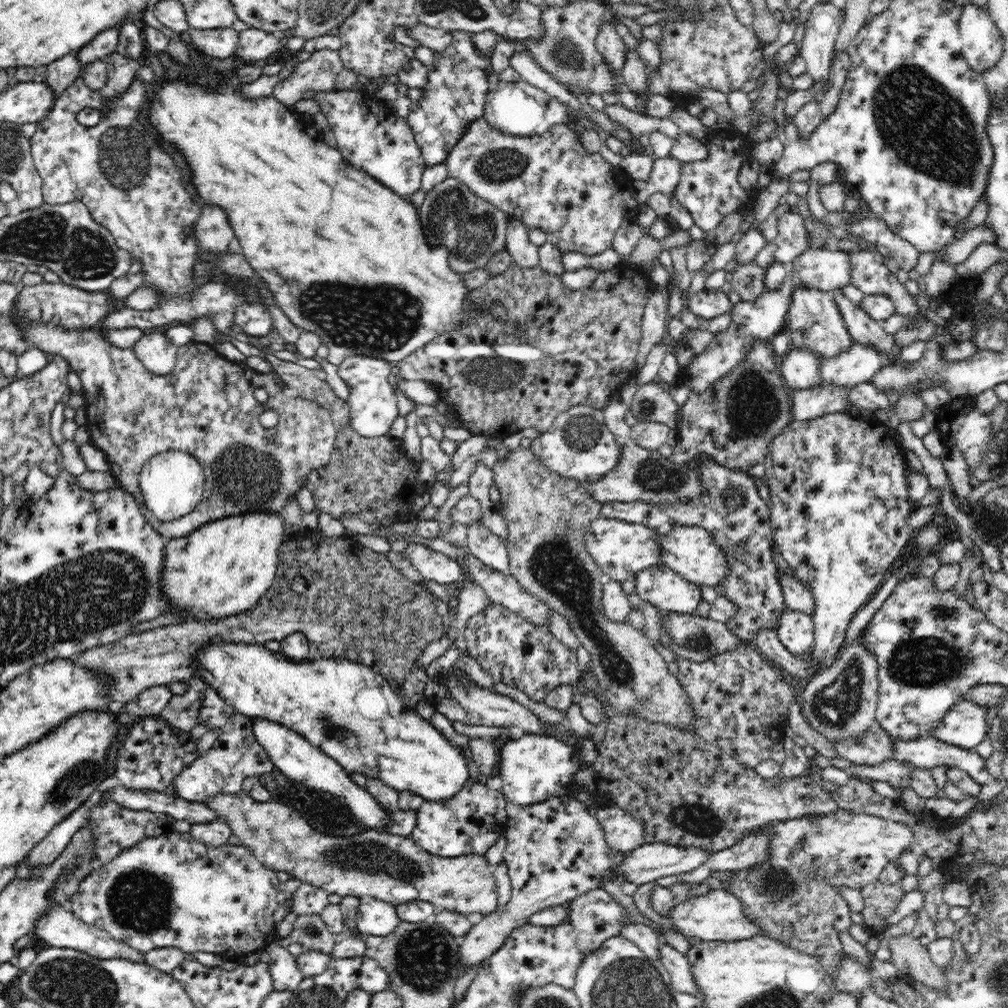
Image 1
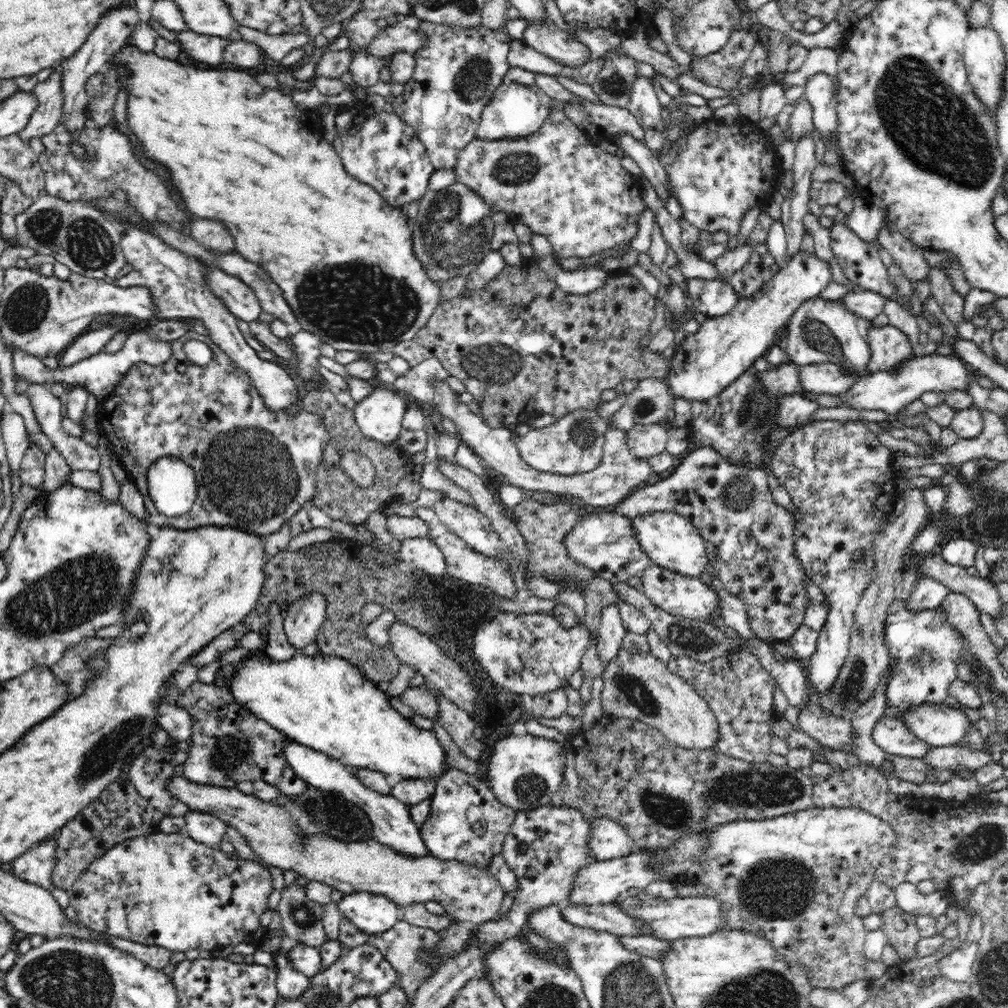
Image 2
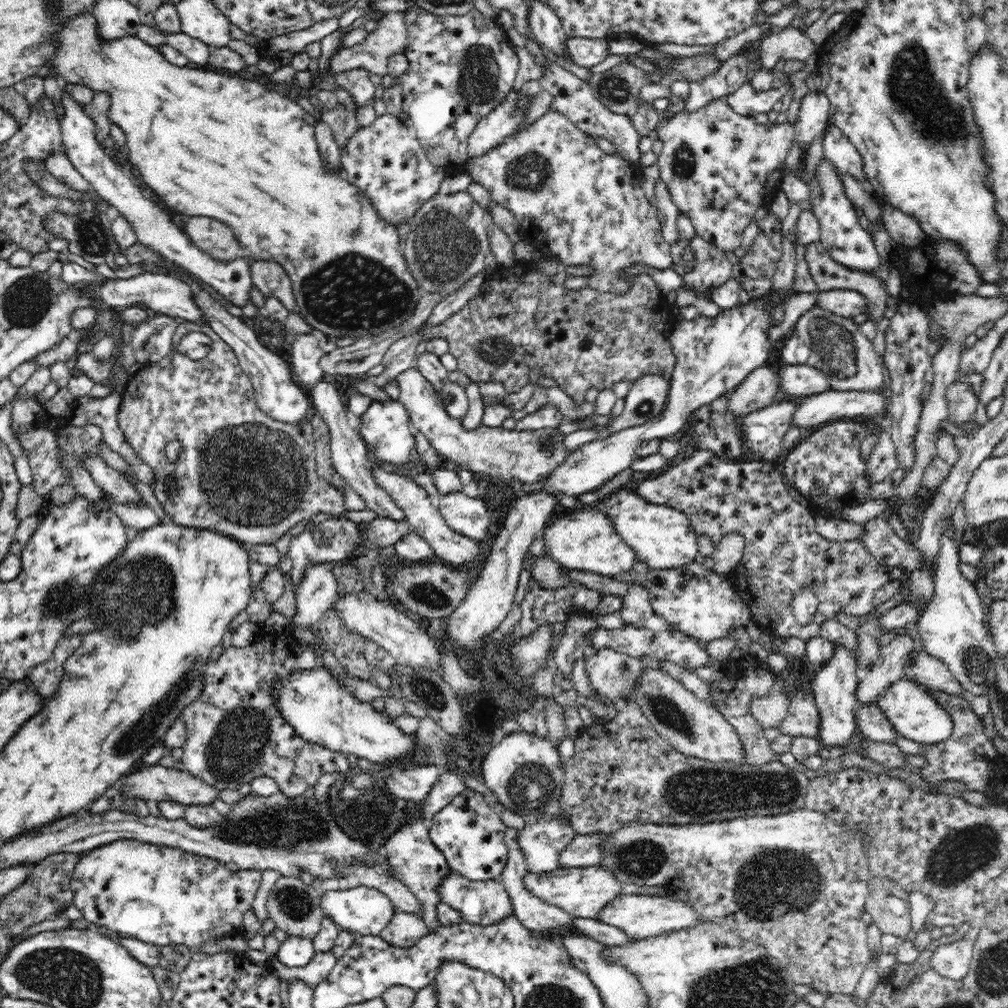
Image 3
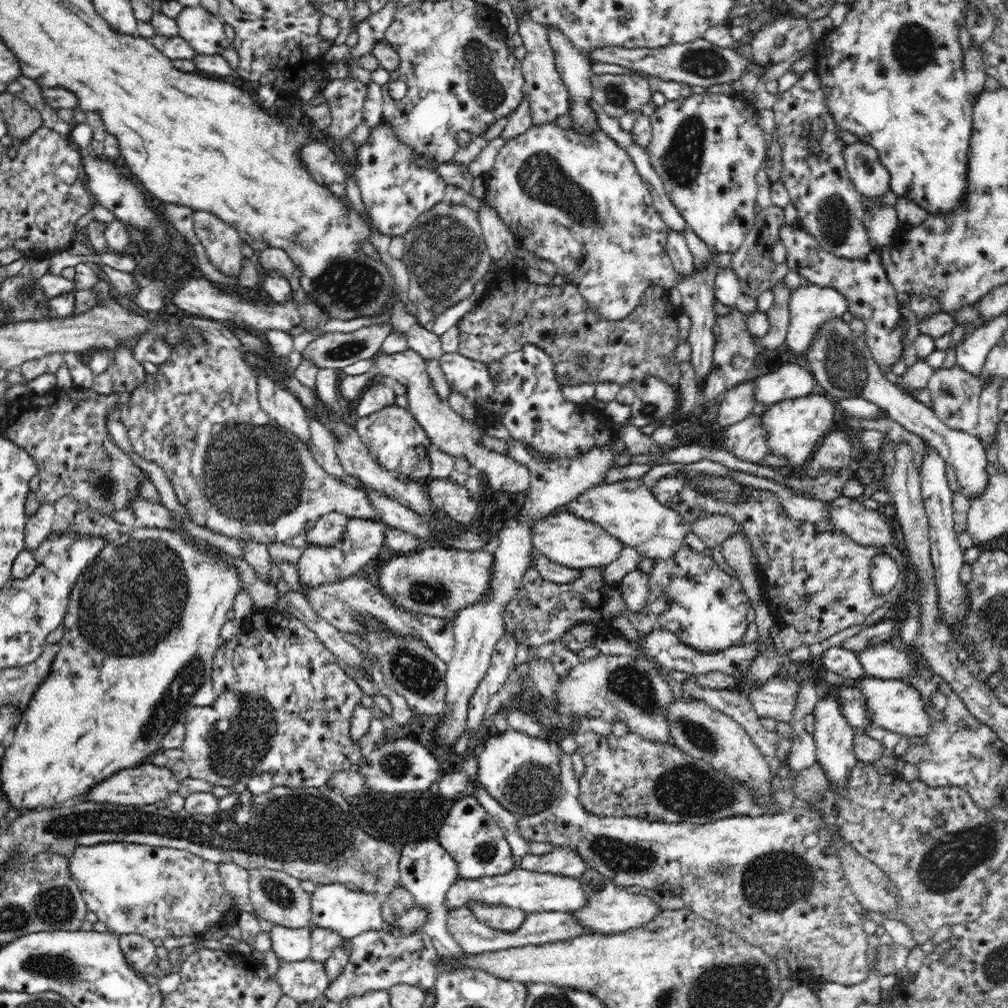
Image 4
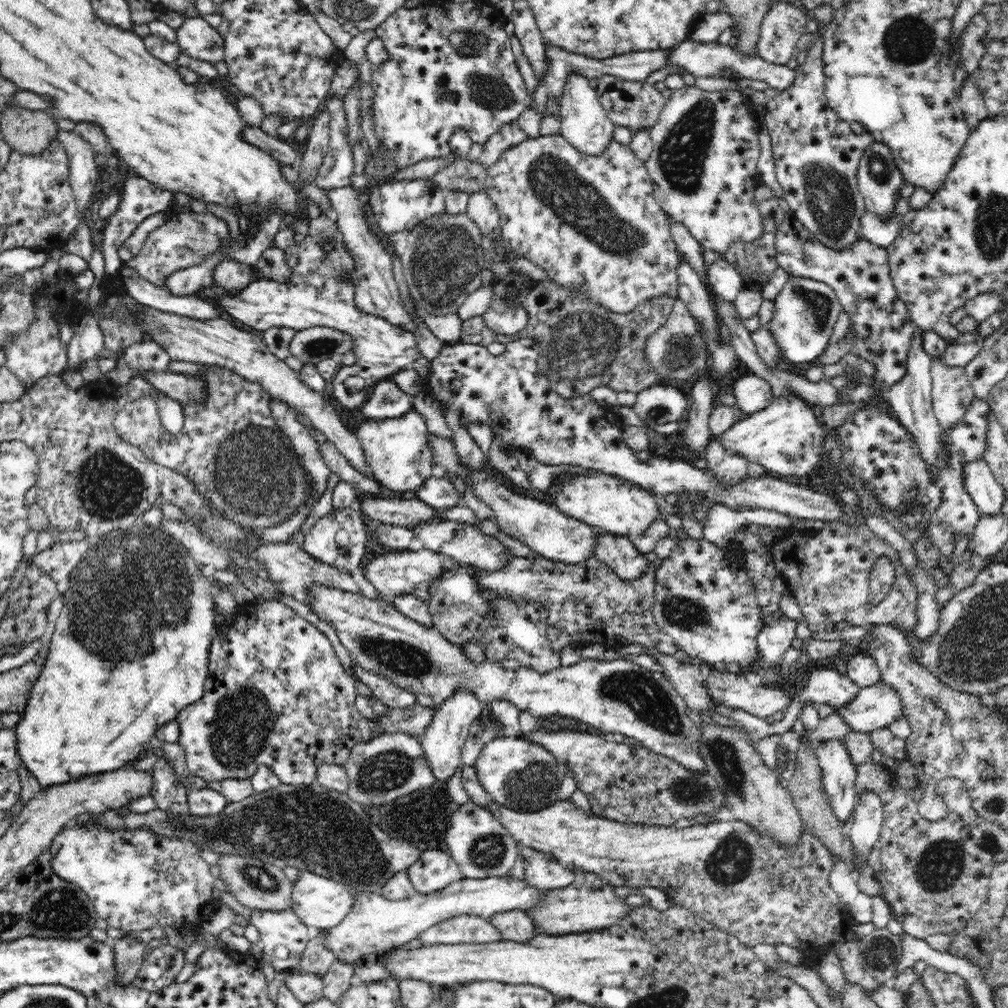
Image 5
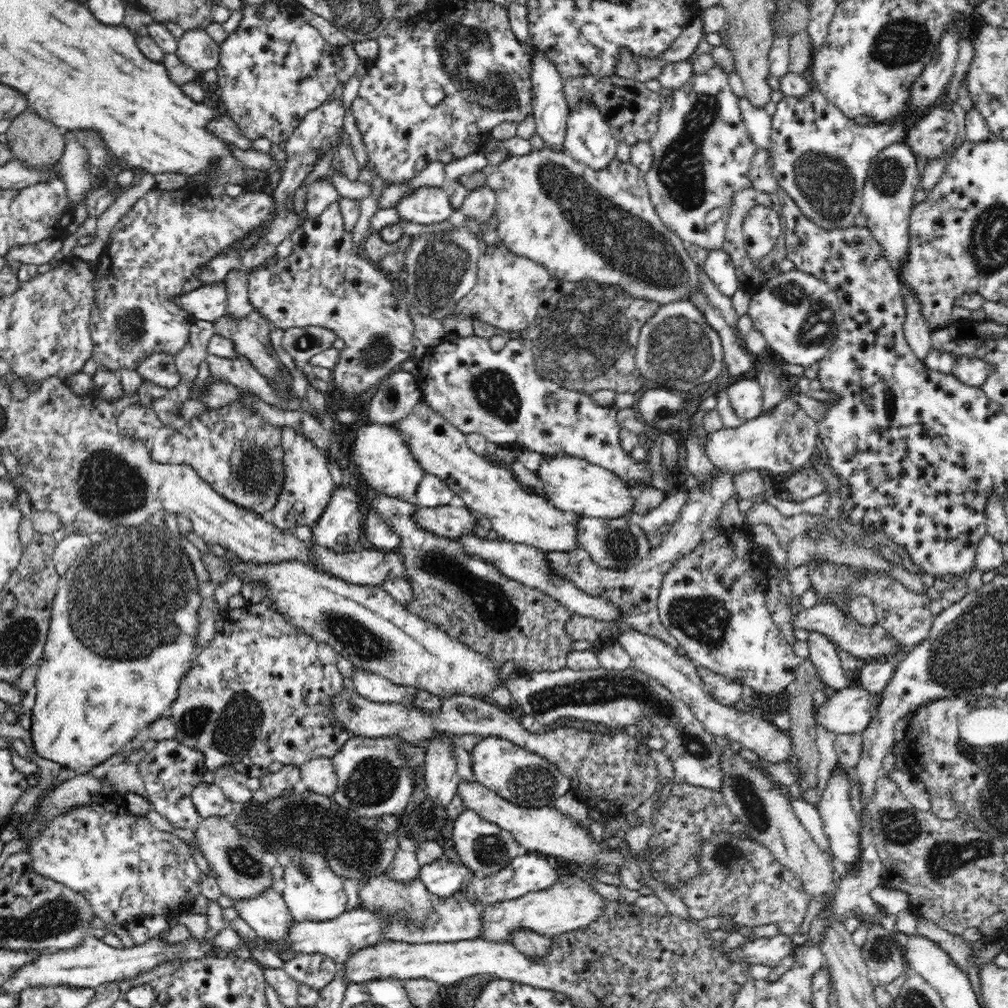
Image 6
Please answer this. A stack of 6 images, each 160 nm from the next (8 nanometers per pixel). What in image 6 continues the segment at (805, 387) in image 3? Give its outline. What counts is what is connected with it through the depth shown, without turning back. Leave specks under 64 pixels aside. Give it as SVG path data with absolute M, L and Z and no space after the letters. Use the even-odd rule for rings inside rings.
M754 377L737 380L727 388L727 393L741 420L753 420L763 412L763 390Z

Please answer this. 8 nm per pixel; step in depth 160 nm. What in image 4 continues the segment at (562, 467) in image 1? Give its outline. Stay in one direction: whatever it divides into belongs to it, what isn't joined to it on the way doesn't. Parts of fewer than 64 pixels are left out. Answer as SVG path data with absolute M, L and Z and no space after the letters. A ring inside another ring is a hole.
M412 349L395 355L384 355L380 352L375 356L375 365L367 373L356 376L342 375L339 381L342 396L347 400L359 398L361 394L358 392L362 392L368 384L371 384L370 381L375 376L376 368L380 370L380 374L386 374L389 382L398 381L406 387L404 394L408 403L407 409L428 436L432 448L452 456L455 460L465 458L474 469L474 473L486 474L487 482L494 492L520 493L530 489L531 477L528 468L516 460L510 460L509 456L500 455L500 452L492 452L492 448L487 448L482 444L481 439L485 435L490 437L491 432L456 414L456 411L449 405L449 401L441 398L431 385L426 362Z

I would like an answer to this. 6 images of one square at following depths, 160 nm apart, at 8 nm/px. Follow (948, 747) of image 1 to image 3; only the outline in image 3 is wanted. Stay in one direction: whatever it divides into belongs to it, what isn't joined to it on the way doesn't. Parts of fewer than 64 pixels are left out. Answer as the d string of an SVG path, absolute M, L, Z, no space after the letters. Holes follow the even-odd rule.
M864 706L855 710L856 724L870 741L897 744L900 734L878 706Z

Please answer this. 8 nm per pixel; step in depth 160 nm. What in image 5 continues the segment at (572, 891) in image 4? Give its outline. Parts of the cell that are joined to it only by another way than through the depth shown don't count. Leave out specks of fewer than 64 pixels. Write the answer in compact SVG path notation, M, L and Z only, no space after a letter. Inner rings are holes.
M488 876L488 878L462 878L452 882L432 894L416 893L407 900L387 900L380 892L362 892L359 891L355 897L352 912L336 926L336 928L329 929L326 934L326 947L330 949L335 958L346 963L356 963L360 956L364 956L370 952L381 952L388 949L402 948L410 940L419 938L420 934L428 931L432 926L440 922L455 918L456 916L473 915L480 916L486 920L492 916L502 912L509 912L520 910L522 912L530 912L536 906L544 904L545 896L550 891L548 888L536 888L528 884L521 878L514 878L513 876Z

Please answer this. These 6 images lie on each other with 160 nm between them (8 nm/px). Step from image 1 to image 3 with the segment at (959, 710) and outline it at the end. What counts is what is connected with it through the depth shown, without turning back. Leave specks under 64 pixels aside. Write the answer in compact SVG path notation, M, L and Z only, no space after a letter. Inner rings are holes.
M899 680L891 684L879 698L878 707L902 737L931 745L945 741L953 734L953 722L948 712L912 680Z

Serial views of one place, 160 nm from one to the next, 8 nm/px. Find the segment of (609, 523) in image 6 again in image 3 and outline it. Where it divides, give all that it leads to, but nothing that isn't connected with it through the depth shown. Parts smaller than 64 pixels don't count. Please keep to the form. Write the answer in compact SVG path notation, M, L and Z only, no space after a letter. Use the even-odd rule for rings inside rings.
M630 585L619 610L624 624L638 629L646 628L646 621L654 613L645 585Z

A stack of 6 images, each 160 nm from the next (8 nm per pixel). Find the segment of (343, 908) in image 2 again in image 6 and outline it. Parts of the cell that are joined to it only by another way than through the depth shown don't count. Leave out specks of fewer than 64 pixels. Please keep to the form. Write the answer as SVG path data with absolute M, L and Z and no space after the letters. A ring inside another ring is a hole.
M280 845L272 853L278 864L284 867L285 888L281 895L298 923L336 920L347 911L348 897L342 887L343 879L332 872L320 853L310 853L290 845Z

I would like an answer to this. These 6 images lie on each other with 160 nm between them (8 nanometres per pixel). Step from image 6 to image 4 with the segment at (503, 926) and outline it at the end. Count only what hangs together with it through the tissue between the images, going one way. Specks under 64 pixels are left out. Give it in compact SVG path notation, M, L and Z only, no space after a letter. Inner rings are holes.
M588 868L580 877L580 882L584 892L587 892L588 904L584 910L578 910L573 914L580 924L590 926L596 933L612 935L644 928L662 914L662 910L651 900L651 895L628 893L626 888L620 888L620 885L610 882L609 878L594 869Z

